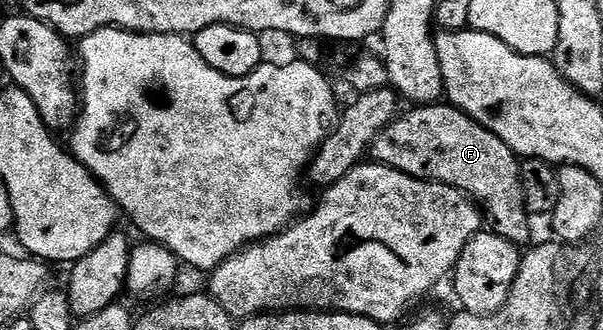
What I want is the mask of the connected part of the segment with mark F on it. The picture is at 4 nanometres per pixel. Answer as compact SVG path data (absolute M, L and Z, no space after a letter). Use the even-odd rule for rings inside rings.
M430 104L417 106L410 114L402 113L384 126L371 147L372 161L383 166L390 166L404 174L416 178L428 178L431 182L442 182L444 186L454 186L456 190L472 198L483 211L484 217L493 221L492 229L503 240L513 246L525 248L534 241L531 215L525 210L523 200L523 184L521 183L522 159L495 132L483 128L471 116L458 110L452 104Z

